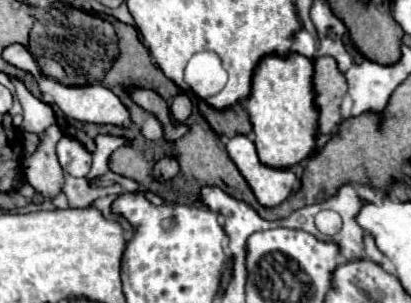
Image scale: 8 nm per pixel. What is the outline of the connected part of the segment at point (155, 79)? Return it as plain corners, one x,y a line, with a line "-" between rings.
107,16
107,20
115,26
115,32
119,36
119,58
115,60
113,68
103,78
105,84
137,84
143,88
159,90
159,94
171,104
173,96
181,92
177,84
173,84
165,74
153,66
149,58
147,46
139,40
139,34
133,26
127,26
113,16

